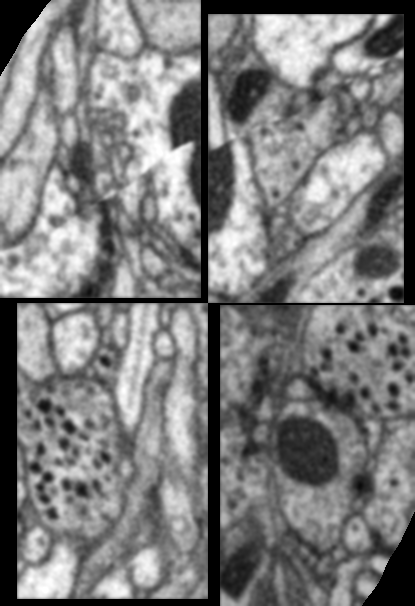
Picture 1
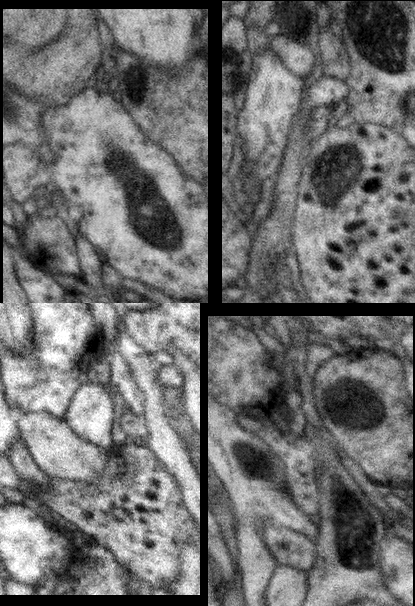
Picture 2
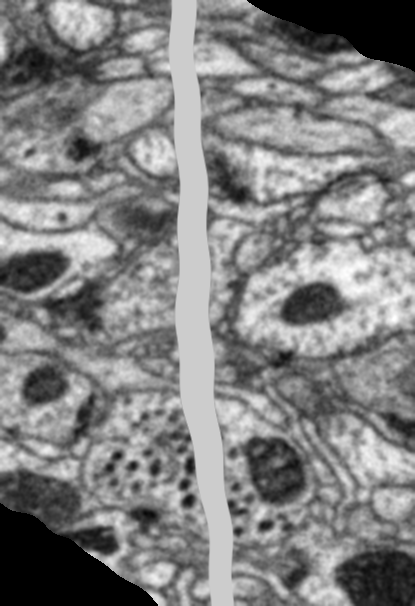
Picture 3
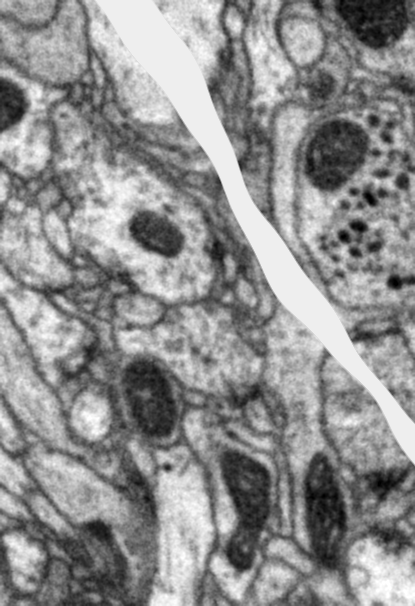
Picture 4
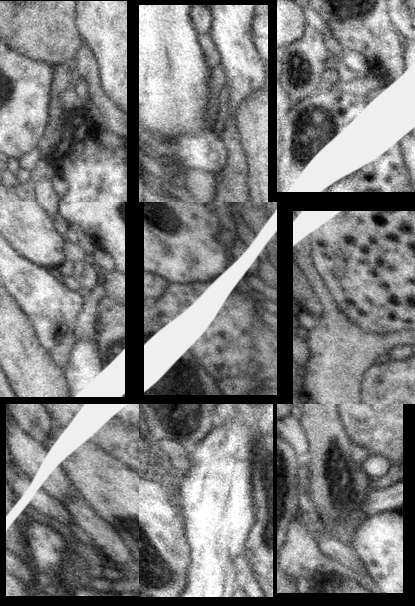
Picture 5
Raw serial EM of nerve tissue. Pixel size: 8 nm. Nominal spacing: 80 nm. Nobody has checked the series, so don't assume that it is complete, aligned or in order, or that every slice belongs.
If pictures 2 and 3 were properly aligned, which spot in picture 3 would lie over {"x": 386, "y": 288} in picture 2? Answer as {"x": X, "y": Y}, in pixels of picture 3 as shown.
{"x": 123, "y": 452}

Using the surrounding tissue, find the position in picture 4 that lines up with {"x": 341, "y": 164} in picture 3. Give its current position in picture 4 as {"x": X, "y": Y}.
{"x": 5, "y": 283}

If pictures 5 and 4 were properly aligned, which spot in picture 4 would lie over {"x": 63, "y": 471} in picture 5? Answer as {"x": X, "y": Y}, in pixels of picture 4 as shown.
{"x": 39, "y": 485}

